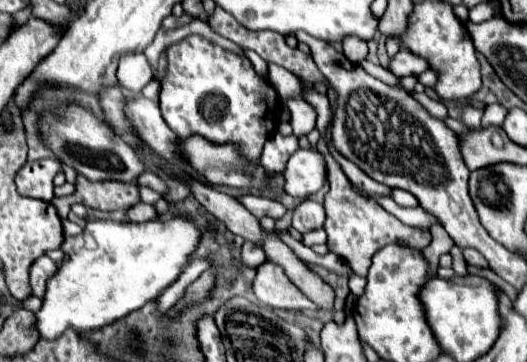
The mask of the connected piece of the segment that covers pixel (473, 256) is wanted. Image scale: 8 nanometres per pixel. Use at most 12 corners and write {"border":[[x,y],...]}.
{"border":[[465,248],[465,262],[487,268],[487,260],[475,248]]}

